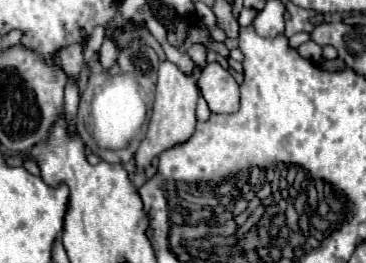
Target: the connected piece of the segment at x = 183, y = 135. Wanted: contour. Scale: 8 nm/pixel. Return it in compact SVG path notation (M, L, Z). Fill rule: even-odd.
M195 43L187 49L189 59L193 61L193 71L191 73L183 73L175 63L171 61L163 61L159 65L159 81L157 81L157 93L155 93L155 103L153 103L153 113L151 113L151 121L149 121L149 129L145 139L141 141L137 153L135 153L135 161L137 161L137 169L145 169L147 165L151 165L151 159L155 155L159 155L165 149L171 149L183 141L187 141L193 131L195 131L195 105L197 105L197 75L201 75L203 67L207 65L207 49L201 43Z

